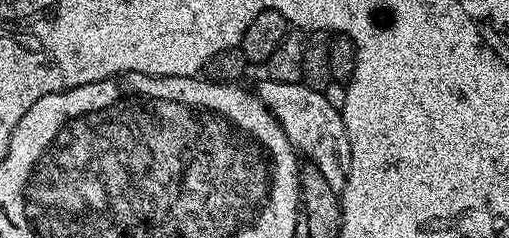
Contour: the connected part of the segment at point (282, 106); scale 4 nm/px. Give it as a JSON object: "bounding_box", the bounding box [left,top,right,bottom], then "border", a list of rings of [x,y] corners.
{"bounding_box":[254,77,350,193],"border":[[[264,77],[257,87],[254,87],[254,94],[257,99],[262,101],[264,108],[272,114],[278,121],[278,125],[286,133],[286,137],[290,141],[290,145],[295,147],[297,152],[305,160],[309,159],[311,166],[316,168],[318,173],[326,177],[327,184],[337,193],[344,190],[348,174],[350,173],[350,137],[346,133],[346,125],[341,111],[334,109],[333,106],[326,101],[326,97],[322,92],[315,92],[302,82],[283,83],[282,81],[274,81],[273,79]]]}

